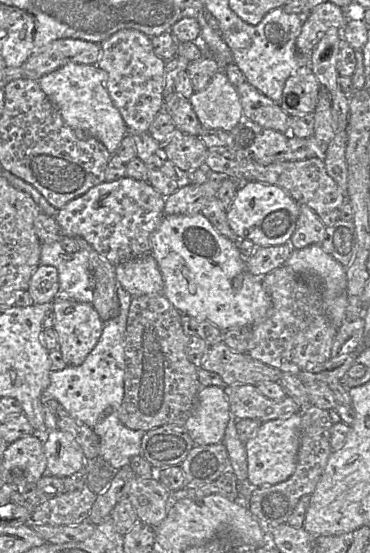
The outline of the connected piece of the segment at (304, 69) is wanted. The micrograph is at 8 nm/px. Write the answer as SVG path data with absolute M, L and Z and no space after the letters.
M304 65L286 80L280 106L290 117L313 113L321 88L311 65Z

